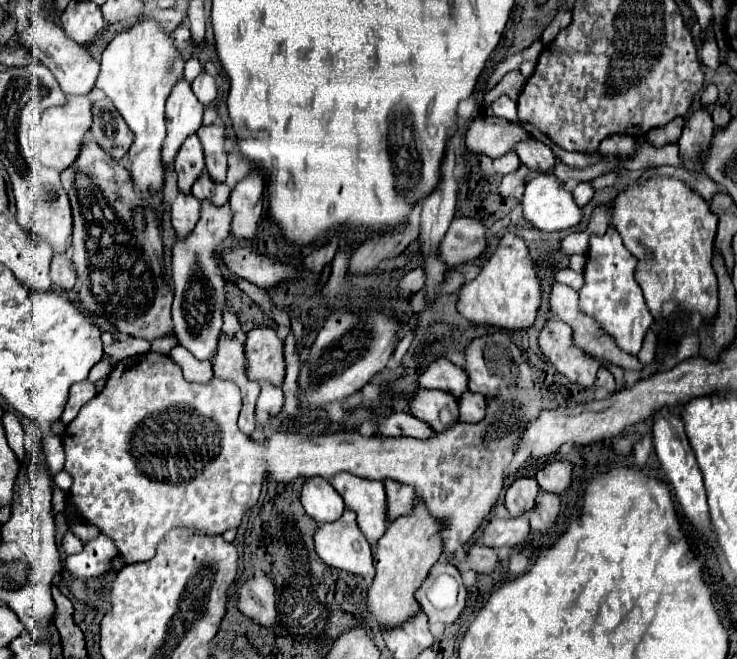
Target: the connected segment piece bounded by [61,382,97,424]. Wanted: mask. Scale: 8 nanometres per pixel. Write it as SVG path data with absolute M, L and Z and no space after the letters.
M79 382L79 384L71 386L71 390L69 390L69 402L67 402L65 410L63 410L61 420L65 424L69 424L79 414L81 406L87 404L95 394L97 394L97 386L93 382Z

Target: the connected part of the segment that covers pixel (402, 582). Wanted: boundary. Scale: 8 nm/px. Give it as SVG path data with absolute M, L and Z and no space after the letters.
M417 496L415 506L409 514L389 524L389 530L379 540L379 552L375 554L377 574L367 594L369 614L377 622L375 630L397 626L399 622L405 622L407 618L411 618L411 614L421 612L419 604L415 602L415 590L427 578L431 566L441 558L441 552L443 552L441 532L443 530L445 530L445 524L439 522L439 518L433 518L429 514L421 496Z

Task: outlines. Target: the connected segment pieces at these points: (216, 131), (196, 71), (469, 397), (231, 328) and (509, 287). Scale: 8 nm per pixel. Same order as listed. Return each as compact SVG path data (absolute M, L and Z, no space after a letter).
M201 126L197 132L203 150L205 150L205 166L207 174L213 182L225 182L227 174L227 152L225 152L225 134L223 126Z
M191 57L185 62L184 77L191 84L194 79L201 73L202 66L196 57Z
M463 392L459 398L459 422L479 422L485 414L485 396Z
M227 300L225 312L223 312L223 332L229 334L229 336L235 336L239 330L241 330L239 320L237 320L237 316L235 316L235 312L233 312L231 304L229 304L229 300Z
M505 234L495 252L481 264L475 280L465 284L457 298L457 310L475 324L493 324L507 330L521 330L533 324L541 304L541 282L537 266L529 258L529 250L515 234Z

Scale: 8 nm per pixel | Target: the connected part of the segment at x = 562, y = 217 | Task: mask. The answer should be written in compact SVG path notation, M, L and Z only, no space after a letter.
M537 174L525 184L523 194L525 218L541 232L559 232L581 222L583 212L573 194L549 174Z

